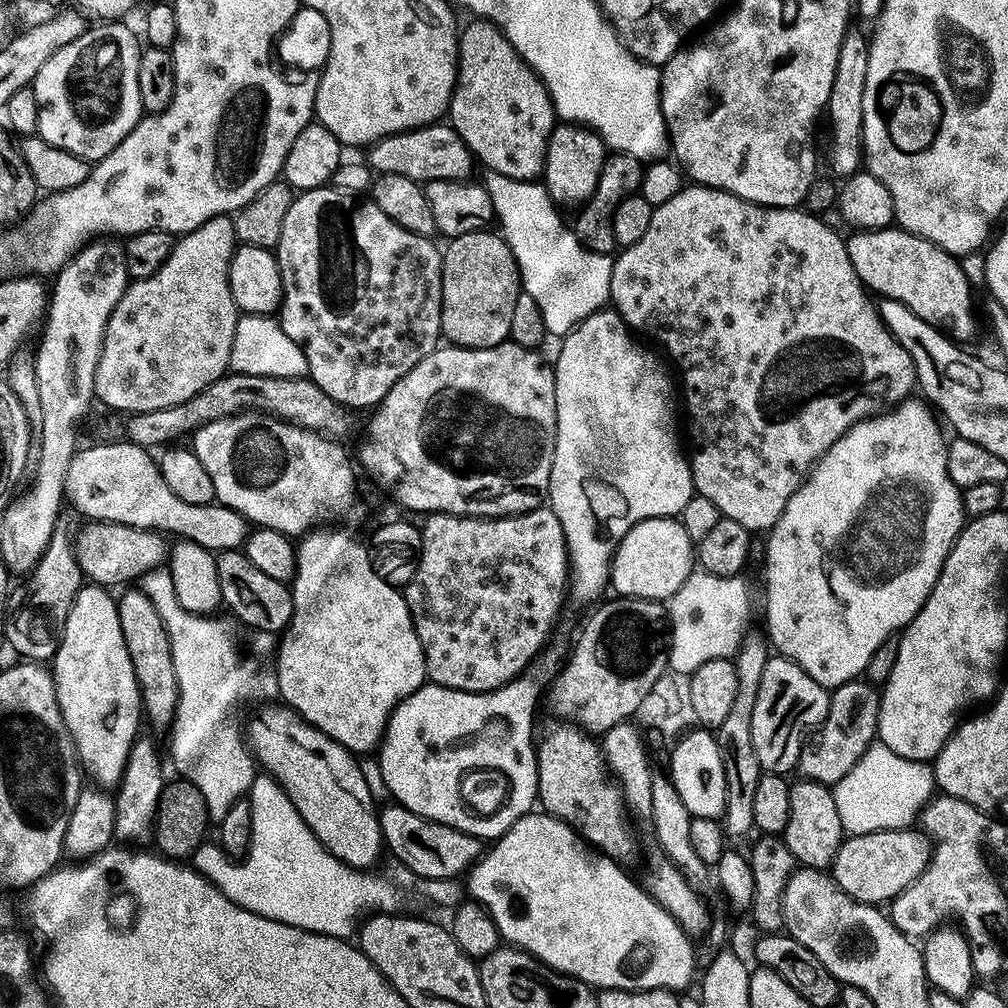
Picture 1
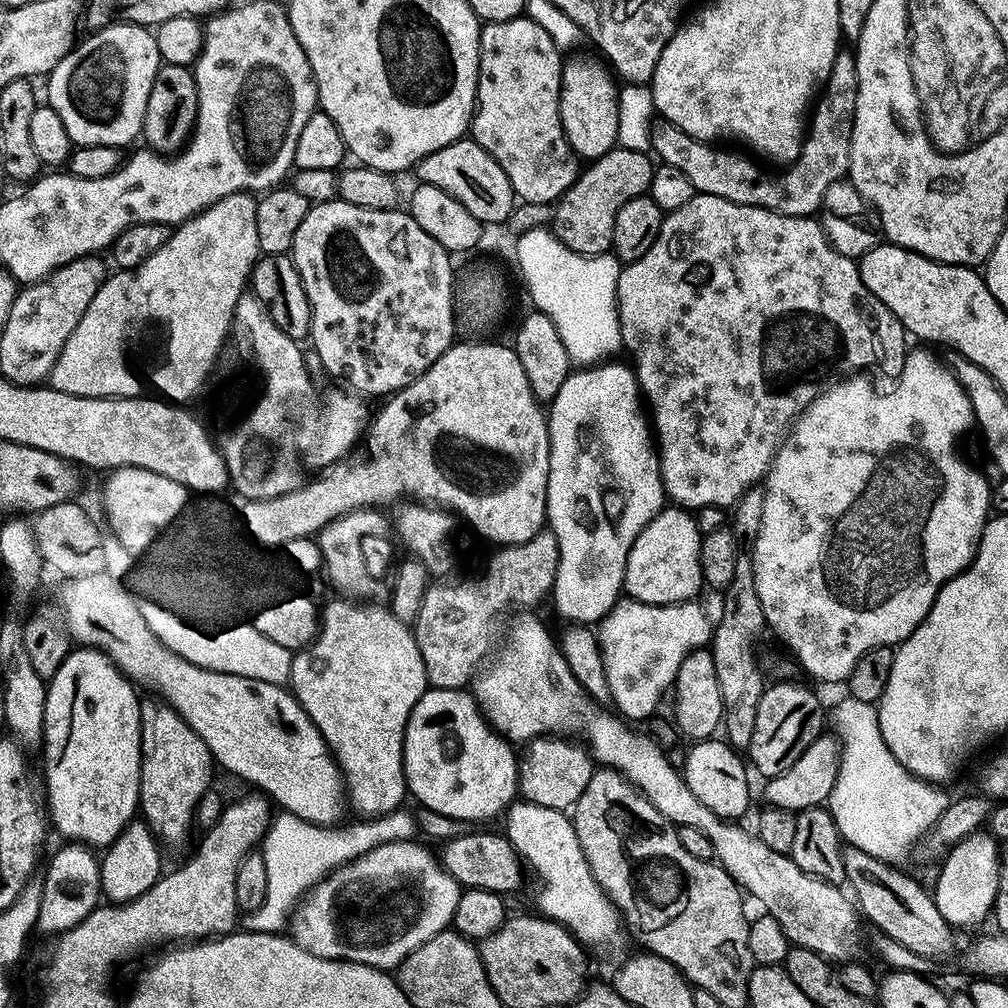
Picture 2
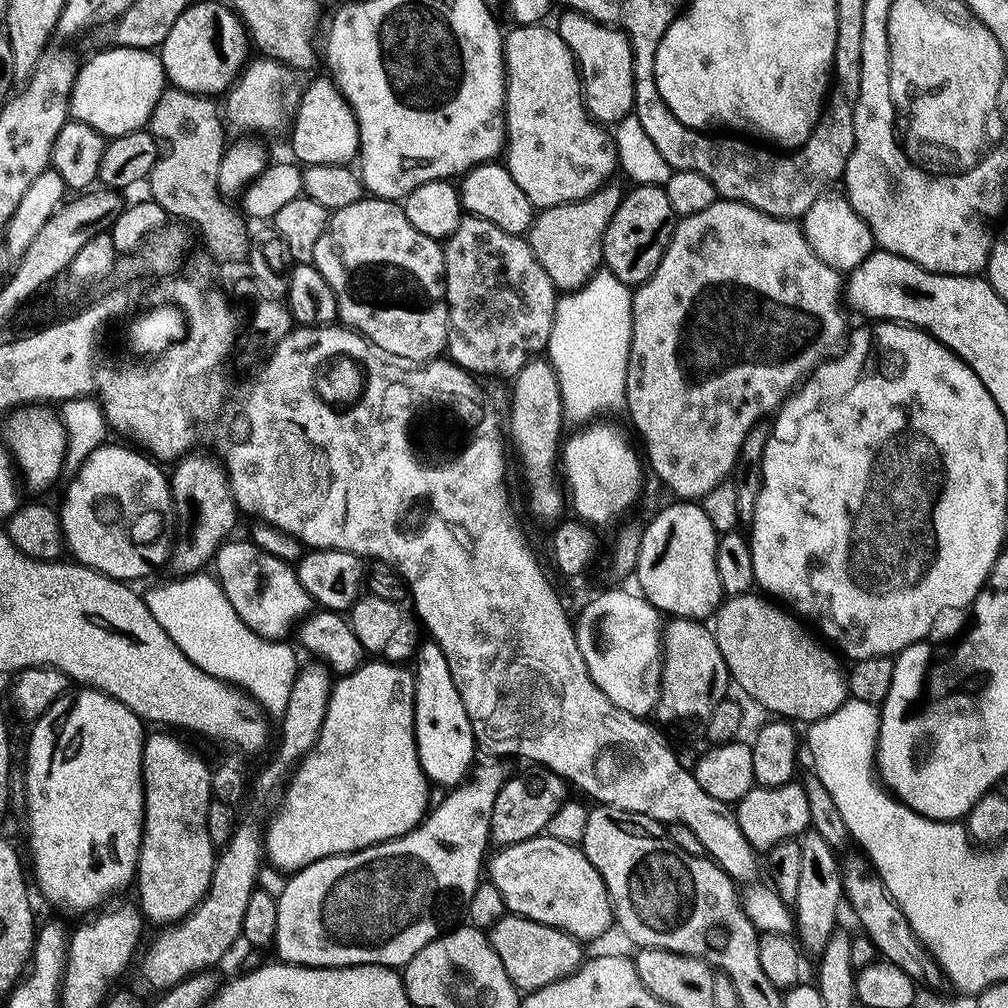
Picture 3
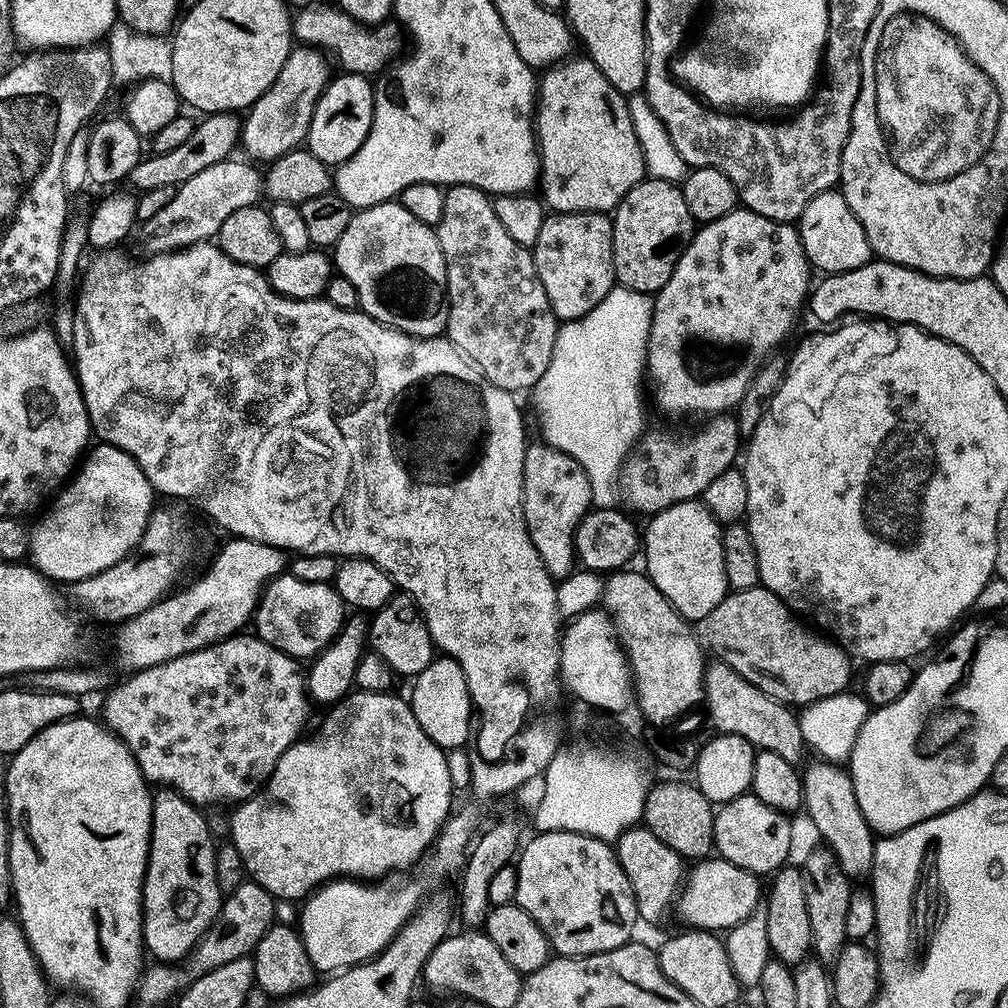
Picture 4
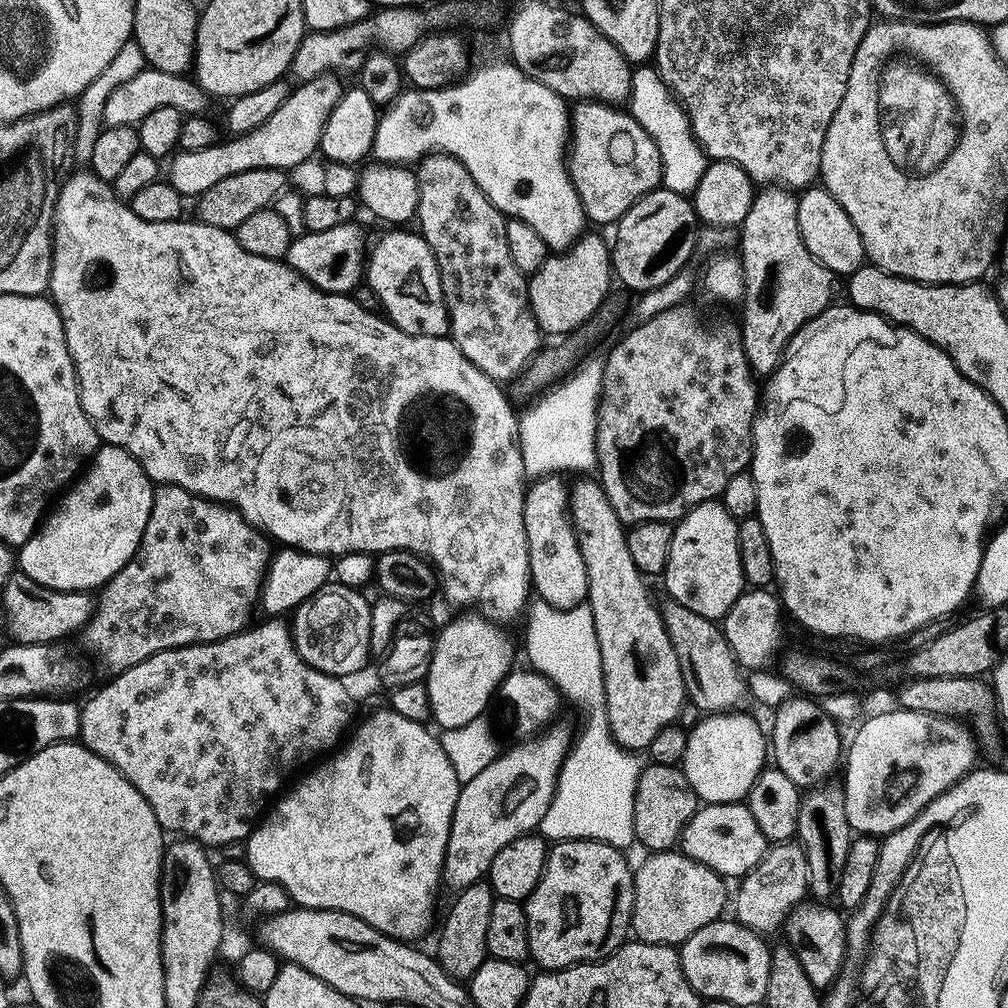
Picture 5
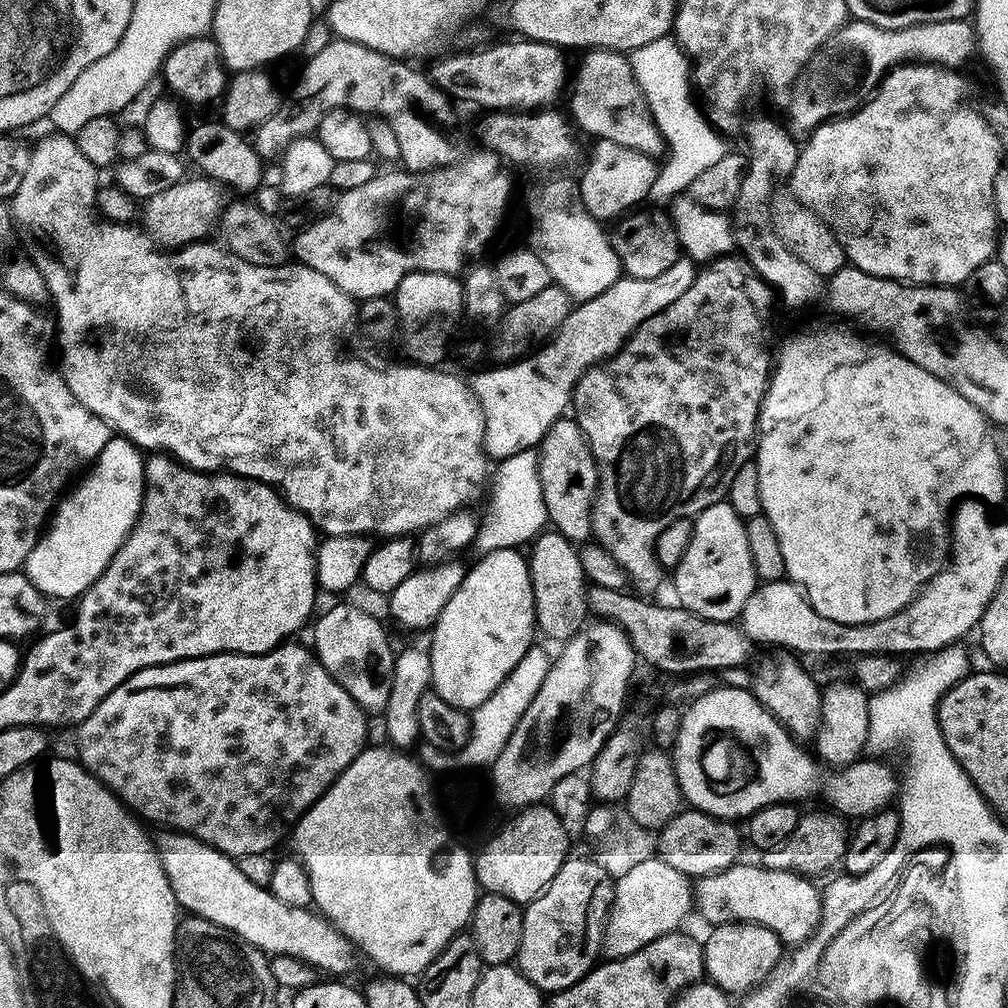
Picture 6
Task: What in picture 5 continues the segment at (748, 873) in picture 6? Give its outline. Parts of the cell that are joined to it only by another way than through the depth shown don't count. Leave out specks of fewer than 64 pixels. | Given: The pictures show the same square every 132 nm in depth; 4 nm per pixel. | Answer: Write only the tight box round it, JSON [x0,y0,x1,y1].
[782,902,847,990]

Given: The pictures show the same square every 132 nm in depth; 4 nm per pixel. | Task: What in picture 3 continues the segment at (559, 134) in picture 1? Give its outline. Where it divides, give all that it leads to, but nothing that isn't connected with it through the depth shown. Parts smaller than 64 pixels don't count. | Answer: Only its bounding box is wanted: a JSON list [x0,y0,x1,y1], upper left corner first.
[554,10,634,124]

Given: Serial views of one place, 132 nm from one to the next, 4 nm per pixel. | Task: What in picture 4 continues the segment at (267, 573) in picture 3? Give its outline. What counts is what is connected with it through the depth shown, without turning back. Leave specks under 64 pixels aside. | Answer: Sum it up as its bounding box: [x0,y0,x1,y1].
[254,574,346,658]

